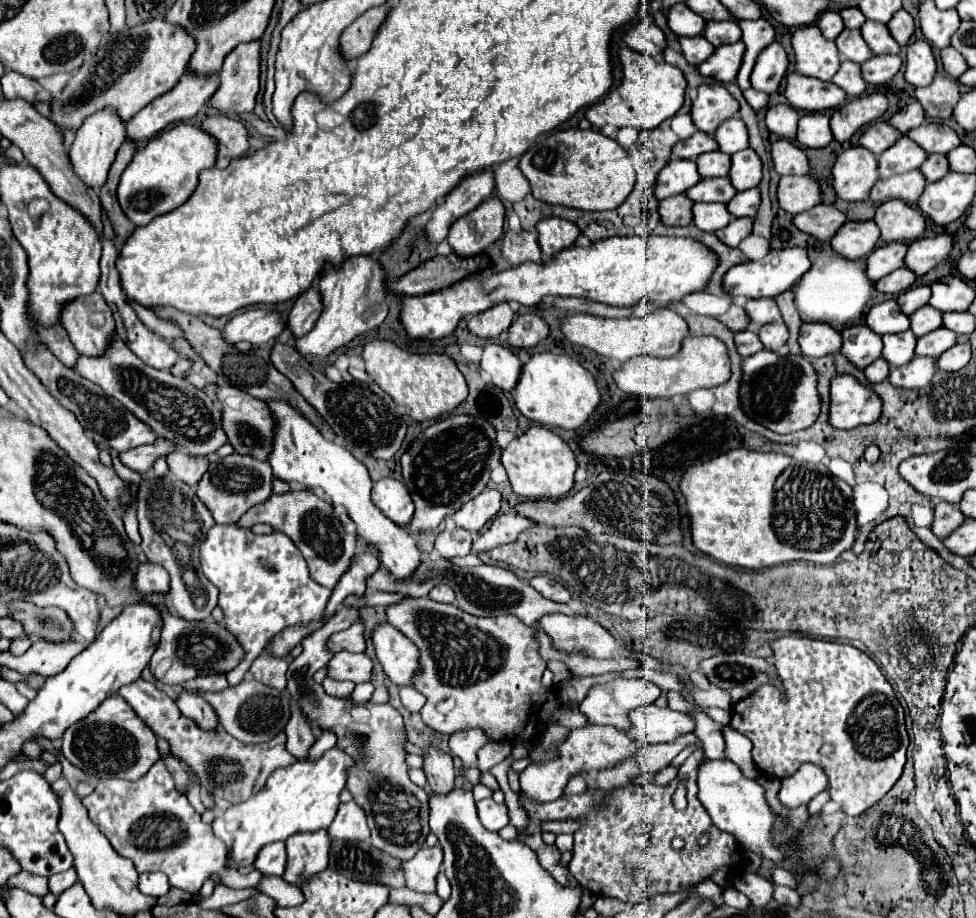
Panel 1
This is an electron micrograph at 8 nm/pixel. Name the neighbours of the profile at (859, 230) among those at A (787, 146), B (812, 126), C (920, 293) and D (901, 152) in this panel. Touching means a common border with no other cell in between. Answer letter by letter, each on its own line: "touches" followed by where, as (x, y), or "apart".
A: apart
B: apart
C: apart
D: apart

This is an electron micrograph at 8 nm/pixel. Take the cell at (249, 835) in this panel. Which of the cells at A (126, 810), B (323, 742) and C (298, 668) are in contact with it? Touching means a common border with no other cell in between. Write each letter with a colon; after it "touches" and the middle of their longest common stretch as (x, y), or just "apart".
A: touches (228, 858)
B: touches (320, 756)
C: touches (350, 757)

